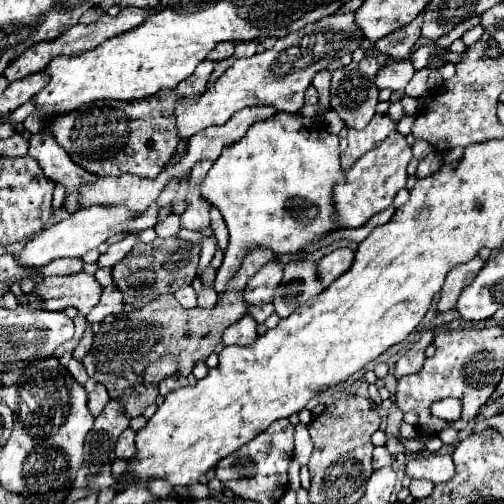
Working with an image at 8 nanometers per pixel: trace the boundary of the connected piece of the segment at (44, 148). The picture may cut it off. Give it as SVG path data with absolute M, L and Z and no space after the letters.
M39 132L39 134L31 136L29 154L39 162L41 170L45 172L47 178L51 178L53 182L61 182L65 186L65 190L67 190L65 206L69 210L75 210L75 206L77 206L77 198L73 198L73 190L77 190L83 182L97 180L93 174L89 174L87 170L77 166L65 154L65 150L55 142L55 138L51 138L51 134L47 134L47 132Z

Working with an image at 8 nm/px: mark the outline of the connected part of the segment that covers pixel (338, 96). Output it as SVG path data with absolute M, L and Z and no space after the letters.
M367 56L359 62L351 62L349 66L341 66L333 72L331 108L341 116L341 120L347 126L361 130L373 118L375 106L377 106L377 94L379 94L379 90L375 86L375 74L379 72L379 68L381 68L379 60L375 56Z

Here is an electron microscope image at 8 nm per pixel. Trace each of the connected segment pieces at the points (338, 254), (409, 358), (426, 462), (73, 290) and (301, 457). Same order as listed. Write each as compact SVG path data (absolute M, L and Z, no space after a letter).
M337 248L323 256L319 260L319 276L323 278L323 284L329 286L333 280L337 280L341 274L345 274L353 264L355 252L351 248Z
M425 330L421 334L421 338L413 344L413 348L409 348L401 358L399 362L395 364L395 376L401 378L401 376L407 376L407 374L415 374L421 370L423 366L423 360L425 360L425 348L433 342L433 336L435 336L435 330Z
M419 456L415 460L407 462L407 474L411 478L427 478L433 484L441 484L453 478L455 464L451 456Z
M85 272L53 276L43 282L39 294L53 306L75 306L81 316L87 316L101 298L101 284L95 276Z
M299 422L299 424L295 426L295 460L297 460L301 466L307 466L311 452L313 452L313 442L311 442L307 424L301 424L301 422Z

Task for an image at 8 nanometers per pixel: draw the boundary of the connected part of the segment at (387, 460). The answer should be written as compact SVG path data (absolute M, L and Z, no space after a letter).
M377 446L377 448L373 450L373 468L377 470L377 468L391 466L391 464L393 464L393 458L391 458L391 454L387 452L387 448L383 448L383 446Z

